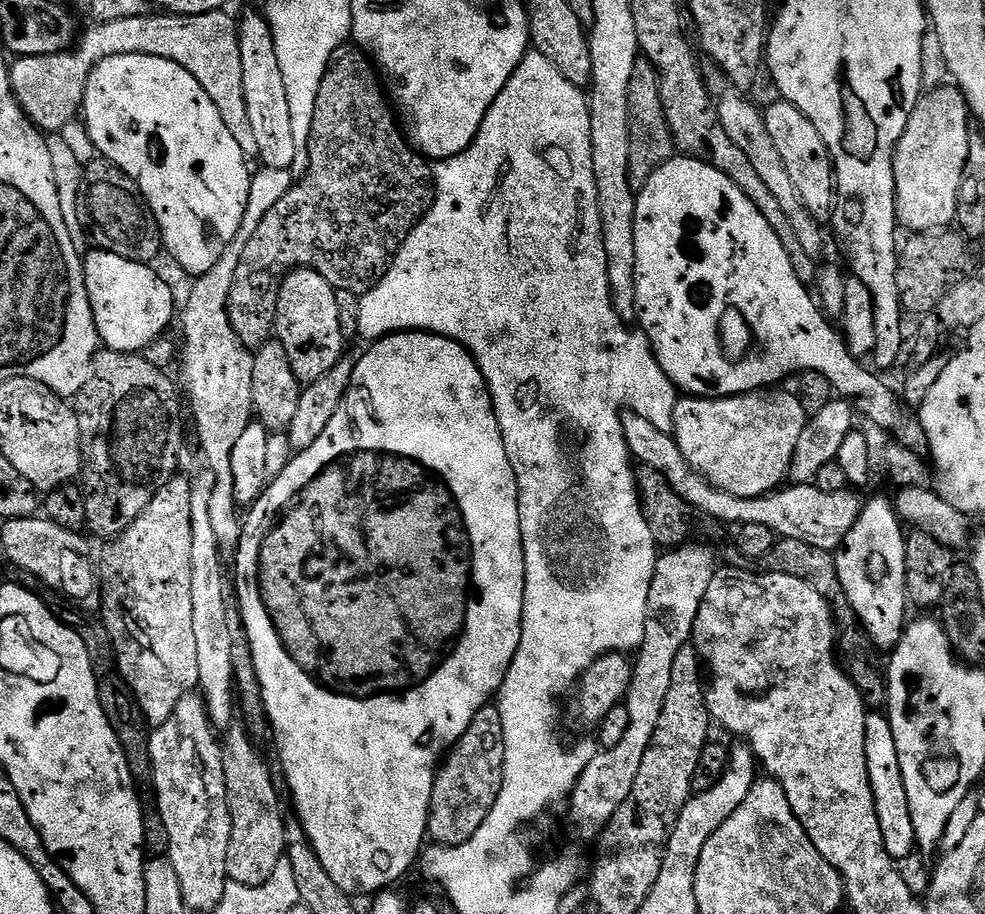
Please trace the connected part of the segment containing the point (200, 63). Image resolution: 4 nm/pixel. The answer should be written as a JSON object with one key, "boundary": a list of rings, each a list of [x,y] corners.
{"boundary":[[[224,10],[197,16],[145,14],[93,23],[93,28],[81,40],[79,37],[78,43],[69,51],[19,57],[10,68],[12,91],[16,93],[20,108],[41,132],[60,134],[67,124],[81,115],[88,79],[97,64],[122,54],[166,58],[178,62],[178,66],[185,68],[203,86],[206,94],[210,94],[214,106],[218,106],[222,114],[222,122],[226,122],[230,134],[234,134],[234,142],[245,150],[255,149],[254,126],[250,124],[244,101],[240,29],[237,17],[228,14]]]}

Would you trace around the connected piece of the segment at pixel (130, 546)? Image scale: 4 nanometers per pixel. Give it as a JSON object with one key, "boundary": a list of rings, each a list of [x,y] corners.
{"boundary":[[[184,474],[173,476],[158,494],[134,518],[126,531],[111,541],[112,544],[98,560],[102,585],[102,622],[112,639],[116,652],[116,666],[121,678],[130,686],[142,710],[145,721],[155,726],[166,722],[174,714],[174,706],[182,702],[187,692],[199,685],[198,645],[194,638],[194,605],[190,595],[192,577],[192,519],[190,496],[192,481]]]}

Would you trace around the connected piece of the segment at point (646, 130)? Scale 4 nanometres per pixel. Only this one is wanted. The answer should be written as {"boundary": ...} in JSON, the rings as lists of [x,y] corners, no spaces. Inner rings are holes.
{"boundary":[[[643,58],[634,66],[634,78],[630,80],[630,178],[633,188],[639,190],[667,160],[673,159],[677,146],[668,125],[666,110],[660,93],[660,75],[655,65]]]}

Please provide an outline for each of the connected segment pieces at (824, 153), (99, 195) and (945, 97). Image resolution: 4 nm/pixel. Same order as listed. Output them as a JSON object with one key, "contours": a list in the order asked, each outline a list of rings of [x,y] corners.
{"contours":[[[[776,98],[769,108],[763,109],[763,113],[766,130],[770,130],[770,138],[774,138],[774,146],[778,146],[778,154],[782,154],[786,170],[790,170],[790,182],[794,182],[804,209],[817,220],[827,221],[831,217],[836,198],[836,174],[830,150],[826,142],[822,142],[822,134],[818,134],[814,124],[789,100]]],[[[103,158],[83,165],[83,170],[78,194],[78,218],[91,247],[130,258],[139,264],[156,262],[160,252],[162,256],[165,251],[164,236],[139,186],[117,164]]],[[[955,86],[936,88],[933,92],[925,91],[921,95],[920,101],[906,122],[902,138],[896,144],[896,153],[892,155],[896,187],[896,219],[901,229],[909,228],[907,231],[912,234],[938,232],[947,229],[955,221],[958,186],[966,166],[969,131],[968,103],[959,88]]]]}

